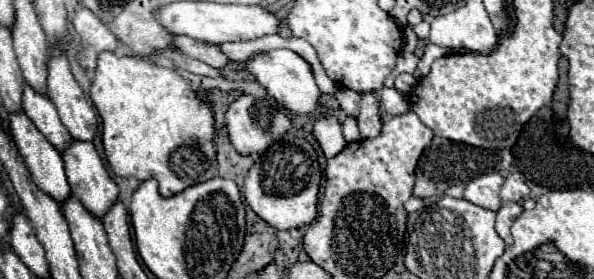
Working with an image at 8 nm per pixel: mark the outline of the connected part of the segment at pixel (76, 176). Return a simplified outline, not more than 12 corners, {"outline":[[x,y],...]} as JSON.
{"outline":[[92,141],[62,153],[72,193],[102,217],[118,199]]}

